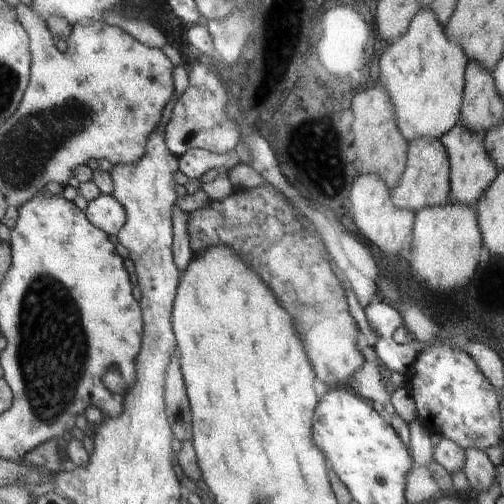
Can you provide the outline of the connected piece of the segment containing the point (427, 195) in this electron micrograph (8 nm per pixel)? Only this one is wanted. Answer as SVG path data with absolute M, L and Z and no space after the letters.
M422 136L413 139L408 148L408 166L397 186L390 190L397 208L420 211L429 205L449 205L452 202L450 160L447 149L438 138Z

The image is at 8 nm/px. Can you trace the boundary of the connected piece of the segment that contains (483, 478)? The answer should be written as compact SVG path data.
M475 447L466 448L464 455L463 471L472 491L477 494L480 491L489 490L495 466L488 456L484 451Z

